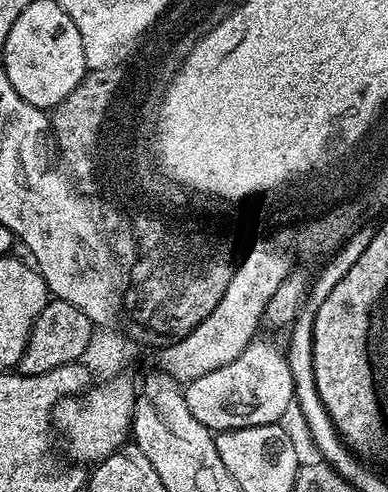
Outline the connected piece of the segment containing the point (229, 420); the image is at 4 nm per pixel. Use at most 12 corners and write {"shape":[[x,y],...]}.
{"shape":[[261,337],[185,384],[212,433],[277,423],[294,403],[283,348]]}

